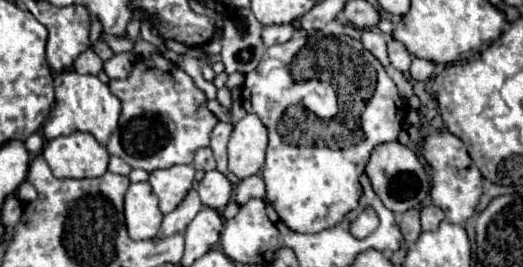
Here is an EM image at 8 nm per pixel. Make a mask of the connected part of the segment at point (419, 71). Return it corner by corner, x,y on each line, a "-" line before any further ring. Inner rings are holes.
414,59
412,67
410,67
410,77
414,81
426,81
434,71
434,63
432,61
424,61
424,59

